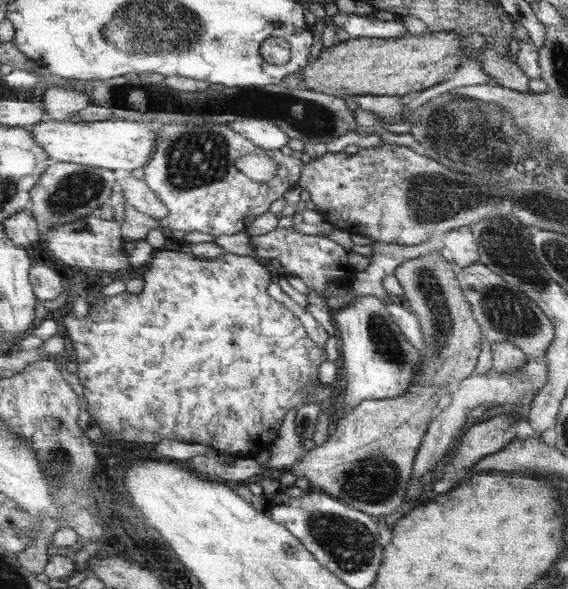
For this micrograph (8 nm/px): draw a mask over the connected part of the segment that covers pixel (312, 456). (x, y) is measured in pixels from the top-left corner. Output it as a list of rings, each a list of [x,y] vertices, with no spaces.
[[[437,243],[430,255],[406,261],[396,273],[396,278],[404,290],[403,296],[408,300],[412,311],[421,319],[422,330],[428,342],[426,349],[422,351],[426,353],[426,369],[422,369],[420,377],[414,377],[418,385],[414,383],[414,389],[410,387],[406,397],[400,397],[398,401],[367,400],[354,410],[346,412],[338,419],[335,432],[321,446],[308,451],[300,463],[284,467],[280,472],[273,474],[288,472],[295,477],[304,476],[311,489],[326,492],[371,516],[385,517],[400,510],[405,503],[408,483],[413,479],[414,465],[423,439],[429,431],[430,422],[438,413],[438,397],[448,391],[450,380],[466,379],[475,373],[478,355],[482,351],[482,341],[485,339],[481,326],[474,317],[472,305],[467,301],[456,279],[459,266],[448,260],[448,257],[443,247]]]

